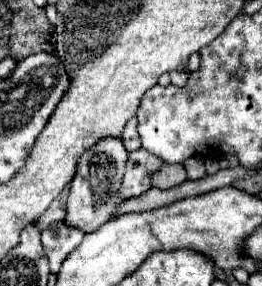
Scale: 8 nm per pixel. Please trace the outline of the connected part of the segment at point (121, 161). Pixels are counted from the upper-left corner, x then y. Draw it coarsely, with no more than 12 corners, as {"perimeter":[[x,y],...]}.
{"perimeter":[[104,138],[82,156],[68,226],[88,234],[114,218],[128,152]]}

